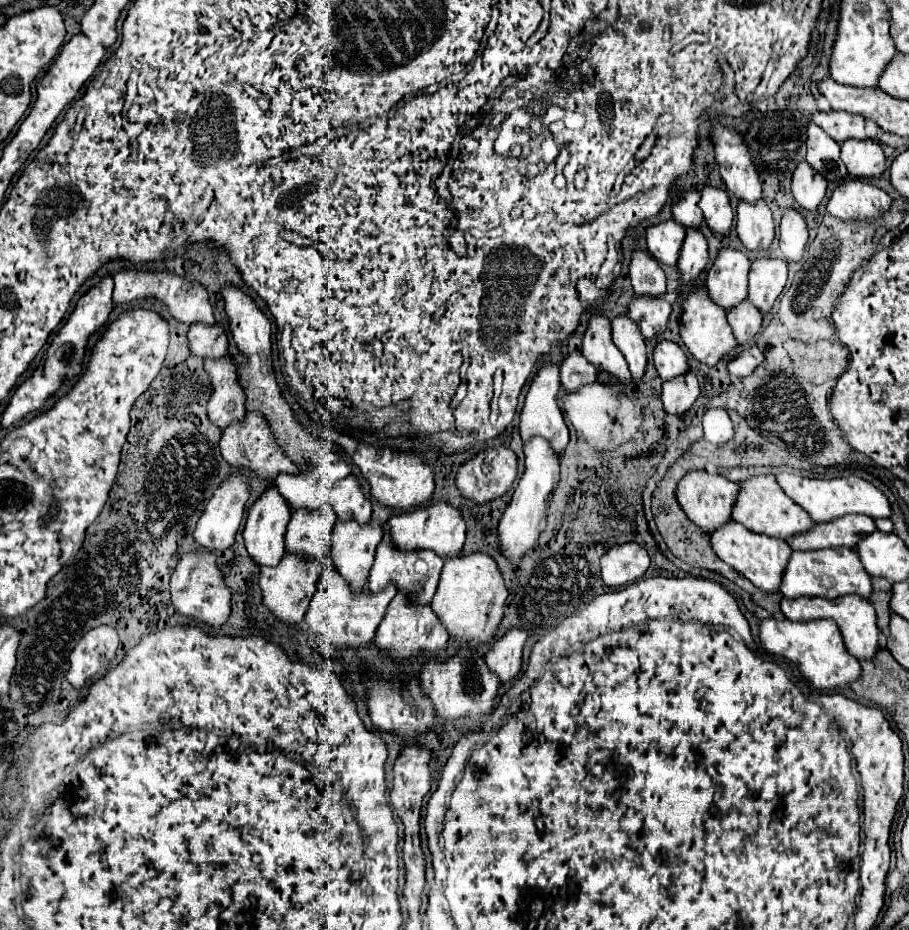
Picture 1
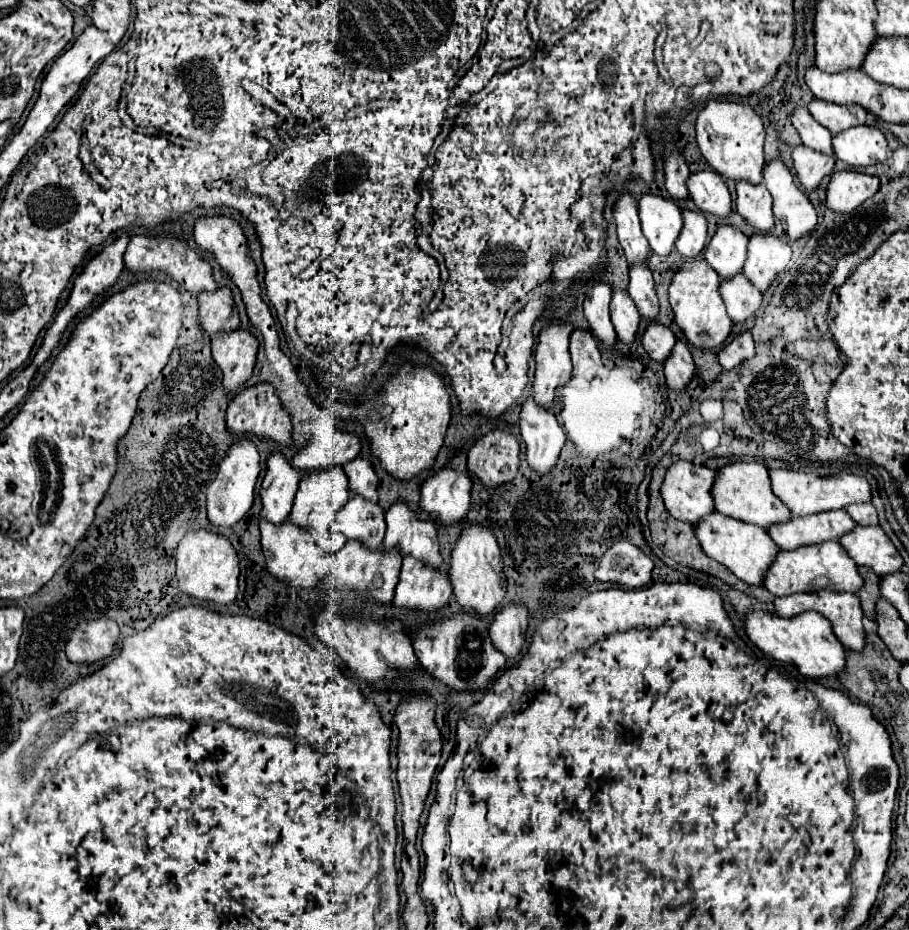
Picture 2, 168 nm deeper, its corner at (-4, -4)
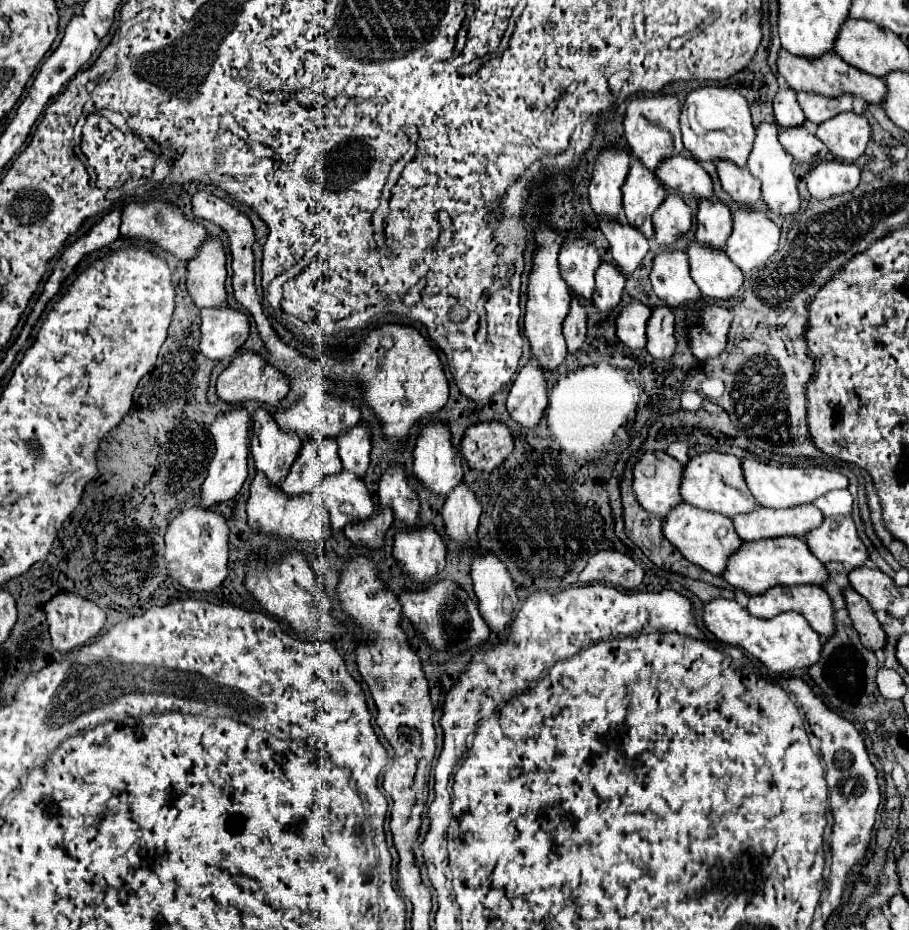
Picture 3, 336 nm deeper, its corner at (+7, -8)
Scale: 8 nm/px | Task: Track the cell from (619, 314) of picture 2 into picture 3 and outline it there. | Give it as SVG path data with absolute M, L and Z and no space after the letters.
M602 262L596 270L596 290L594 290L594 306L600 312L612 312L622 302L626 278L612 266Z

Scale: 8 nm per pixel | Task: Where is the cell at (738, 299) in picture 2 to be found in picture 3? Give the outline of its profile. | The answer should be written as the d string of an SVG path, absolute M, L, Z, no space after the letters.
M690 242L686 248L690 258L690 272L704 296L716 300L730 300L734 294L740 294L744 276L724 252L706 248L704 244Z

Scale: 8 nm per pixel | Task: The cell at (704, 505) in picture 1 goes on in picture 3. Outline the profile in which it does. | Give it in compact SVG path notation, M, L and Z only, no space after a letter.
M648 452L634 466L634 492L640 506L656 516L668 516L668 512L682 502L680 480L684 476L684 464L670 458L664 452Z

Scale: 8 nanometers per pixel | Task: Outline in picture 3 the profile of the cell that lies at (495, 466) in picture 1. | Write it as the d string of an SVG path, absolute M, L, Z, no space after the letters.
M482 422L466 430L460 442L460 454L470 470L492 472L514 450L512 434L502 422Z

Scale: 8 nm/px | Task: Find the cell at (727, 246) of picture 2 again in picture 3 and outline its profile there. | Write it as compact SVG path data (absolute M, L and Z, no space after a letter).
M716 198L700 200L696 242L710 246L712 250L724 250L728 236L732 234L732 214L726 204Z

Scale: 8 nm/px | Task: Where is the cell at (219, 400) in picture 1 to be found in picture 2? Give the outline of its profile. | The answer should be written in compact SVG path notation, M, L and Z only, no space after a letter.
M243 328L211 336L213 360L223 372L223 386L235 394L251 376L257 354L257 338Z

